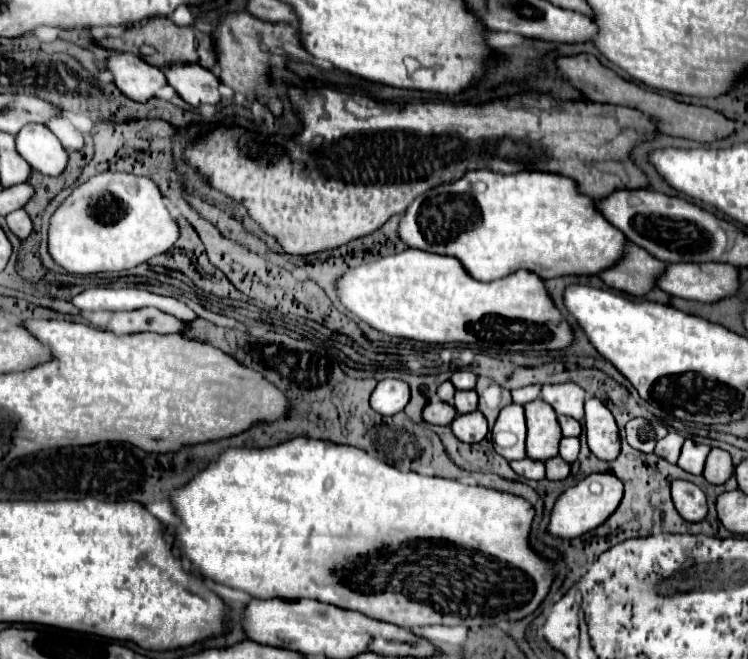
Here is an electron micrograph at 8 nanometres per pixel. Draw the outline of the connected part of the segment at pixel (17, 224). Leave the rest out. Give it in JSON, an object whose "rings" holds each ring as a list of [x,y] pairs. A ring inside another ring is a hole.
{"rings":[[[18,209],[18,211],[12,211],[10,215],[6,215],[6,223],[8,223],[10,231],[20,239],[26,239],[32,231],[32,223],[24,209]]]}

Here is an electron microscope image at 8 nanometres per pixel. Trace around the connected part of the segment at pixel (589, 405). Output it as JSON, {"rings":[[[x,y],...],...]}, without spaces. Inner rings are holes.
{"rings":[[[588,397],[584,403],[584,409],[586,409],[586,417],[584,417],[586,439],[588,439],[590,451],[604,461],[616,459],[616,455],[620,453],[620,435],[612,413],[596,397]]]}

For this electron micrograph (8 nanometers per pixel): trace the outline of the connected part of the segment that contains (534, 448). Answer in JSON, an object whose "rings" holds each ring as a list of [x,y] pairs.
{"rings":[[[542,399],[530,401],[528,405],[524,405],[524,409],[526,409],[526,425],[528,425],[526,457],[536,461],[546,461],[556,457],[562,431],[556,421],[554,409]]]}

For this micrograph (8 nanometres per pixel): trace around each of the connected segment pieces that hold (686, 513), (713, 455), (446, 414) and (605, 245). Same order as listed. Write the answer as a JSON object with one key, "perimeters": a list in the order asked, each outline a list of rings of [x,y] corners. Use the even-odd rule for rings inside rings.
{"perimeters":[[[[680,479],[672,481],[672,501],[676,511],[686,521],[692,521],[692,523],[702,521],[708,513],[704,491],[690,481],[680,481]]],[[[712,449],[708,459],[706,459],[706,467],[704,473],[708,483],[726,483],[726,479],[732,475],[732,459],[728,455],[728,451],[724,449]]],[[[432,399],[422,411],[422,419],[430,425],[450,425],[456,415],[456,409],[440,399]]],[[[490,169],[468,171],[462,179],[446,185],[438,185],[424,195],[418,195],[414,203],[404,211],[398,223],[398,237],[414,249],[428,253],[456,257],[468,275],[478,281],[494,281],[498,277],[512,275],[520,269],[532,271],[542,279],[560,275],[596,275],[600,267],[608,267],[616,255],[620,255],[622,231],[612,227],[594,207],[590,197],[580,195],[574,189],[574,181],[556,173],[520,171],[520,173],[496,173]],[[484,181],[488,187],[484,193],[476,193],[472,183]]]]}

